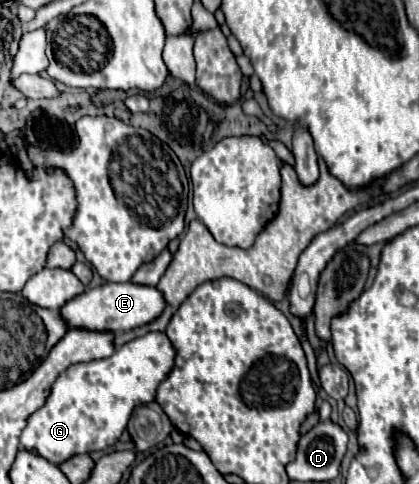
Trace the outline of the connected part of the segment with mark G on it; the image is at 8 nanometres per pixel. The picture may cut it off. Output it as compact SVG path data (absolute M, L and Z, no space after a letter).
M146 333L114 351L108 359L70 365L50 387L46 403L26 419L20 445L60 465L78 453L104 451L126 429L134 407L154 401L158 385L174 367L176 351L166 333Z

